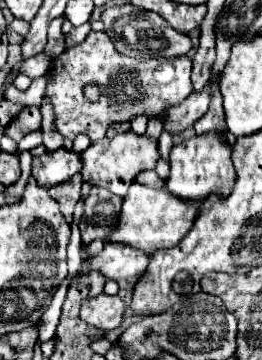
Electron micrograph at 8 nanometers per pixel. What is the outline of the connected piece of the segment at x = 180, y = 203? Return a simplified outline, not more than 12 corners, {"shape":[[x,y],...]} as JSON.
{"shape":[[133,182],[107,240],[153,254],[191,230],[203,200]]}

